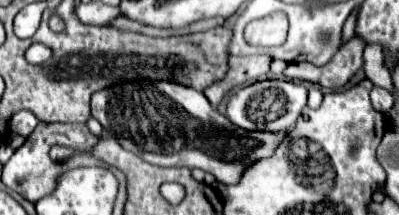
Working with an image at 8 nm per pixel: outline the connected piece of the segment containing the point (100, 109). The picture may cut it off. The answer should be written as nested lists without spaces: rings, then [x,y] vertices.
[[[156,81],[156,85],[126,83],[122,87],[102,89],[92,95],[92,117],[96,117],[104,127],[104,131],[110,137],[114,137],[126,151],[140,155],[140,159],[162,167],[192,167],[192,169],[198,167],[202,171],[212,173],[220,183],[238,183],[244,169],[260,157],[270,157],[284,137],[284,133],[240,129],[234,123],[230,123],[222,113],[218,113],[200,91],[172,81]]]

